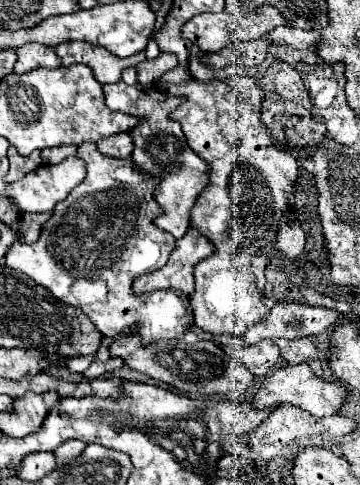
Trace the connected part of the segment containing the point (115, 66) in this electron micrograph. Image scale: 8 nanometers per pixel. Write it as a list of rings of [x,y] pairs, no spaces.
[[[81,41],[65,42],[57,46],[55,52],[63,60],[63,66],[71,66],[71,64],[89,66],[97,82],[101,84],[113,84],[121,80],[121,60],[123,60],[123,68],[137,66],[139,62],[145,60],[145,52],[133,54],[129,58],[117,58],[103,47]]]

